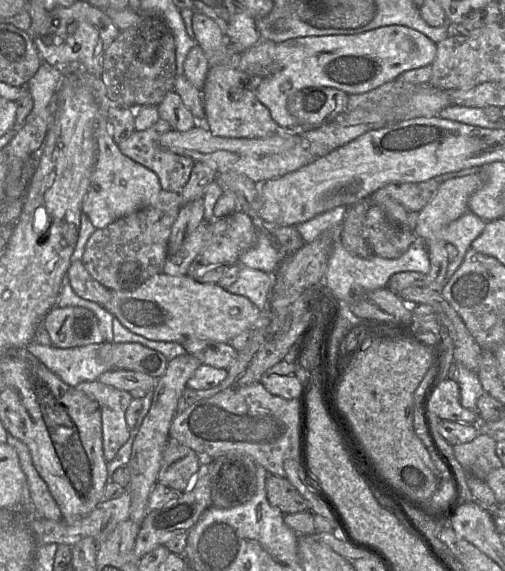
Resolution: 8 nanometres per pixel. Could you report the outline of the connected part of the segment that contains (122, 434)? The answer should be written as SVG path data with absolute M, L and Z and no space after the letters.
M99 381L81 382L74 388L84 392L100 405L103 455L109 462L130 436L125 412L133 398L129 392L102 384Z

